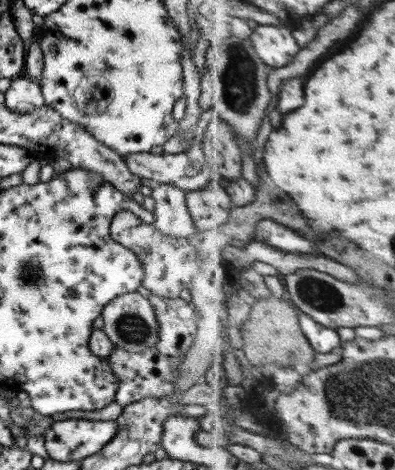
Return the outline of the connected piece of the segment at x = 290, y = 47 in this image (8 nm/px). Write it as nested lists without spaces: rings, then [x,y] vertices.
[[[257,25],[246,33],[266,64],[280,69],[290,65],[300,51],[298,41],[293,38],[291,31],[289,26]]]

